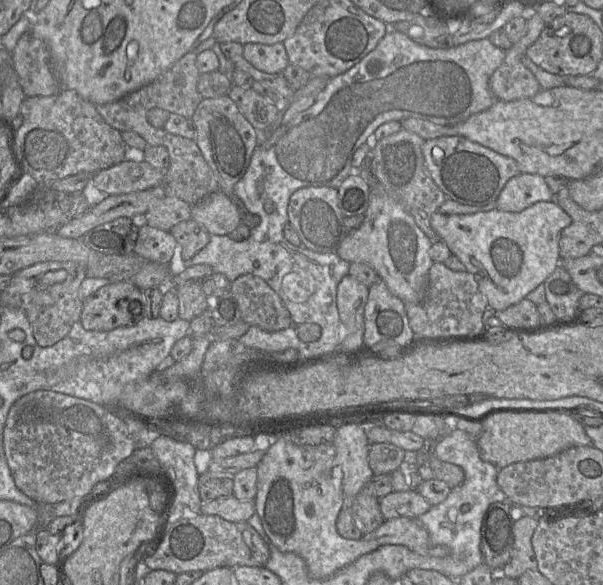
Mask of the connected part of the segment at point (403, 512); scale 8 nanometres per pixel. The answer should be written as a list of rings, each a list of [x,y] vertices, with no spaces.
[[[392,491],[379,499],[379,505],[385,520],[409,517],[417,518],[426,513],[432,505],[418,491]]]

